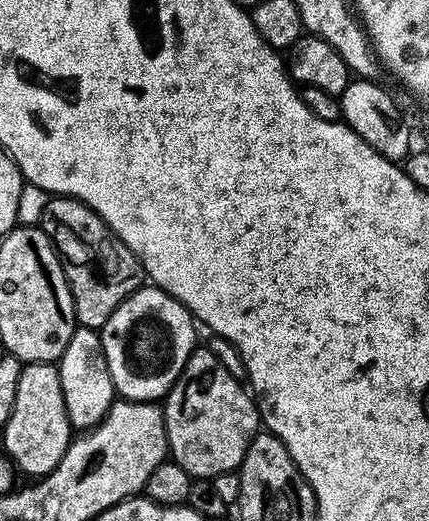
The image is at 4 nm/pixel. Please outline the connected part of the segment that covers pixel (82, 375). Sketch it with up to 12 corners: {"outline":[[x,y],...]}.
{"outline":[[76,325],[57,365],[86,432],[117,401],[100,331]]}

